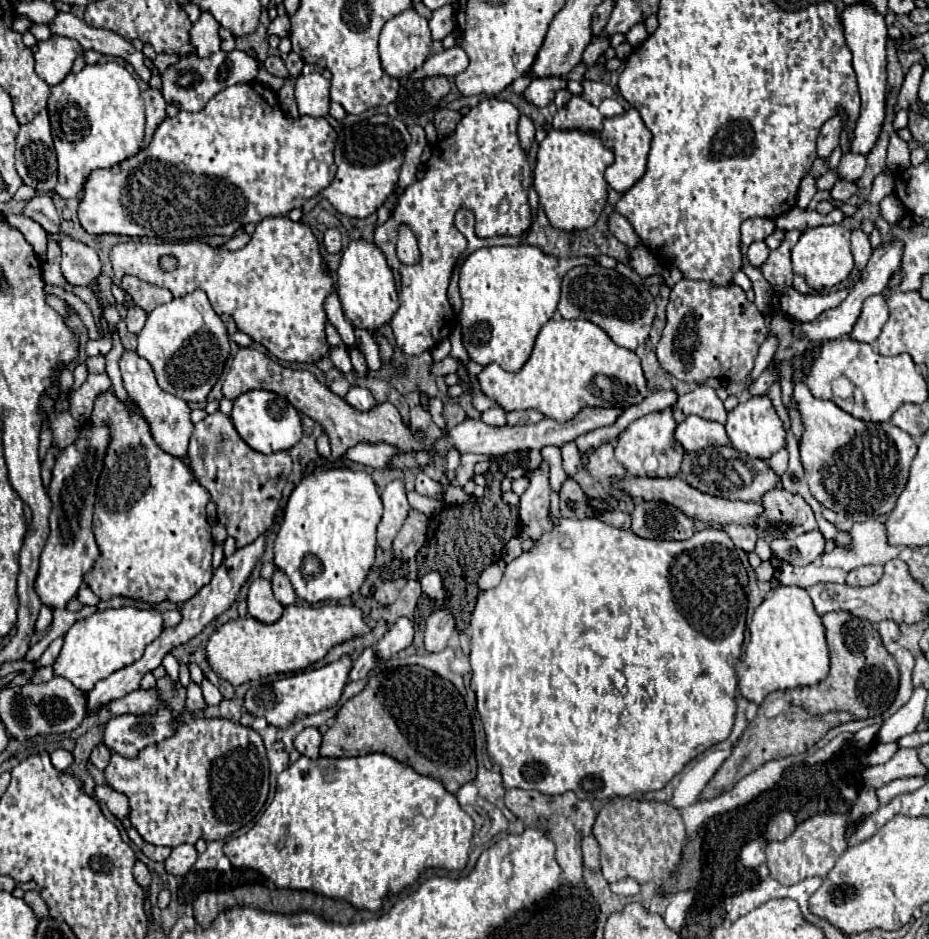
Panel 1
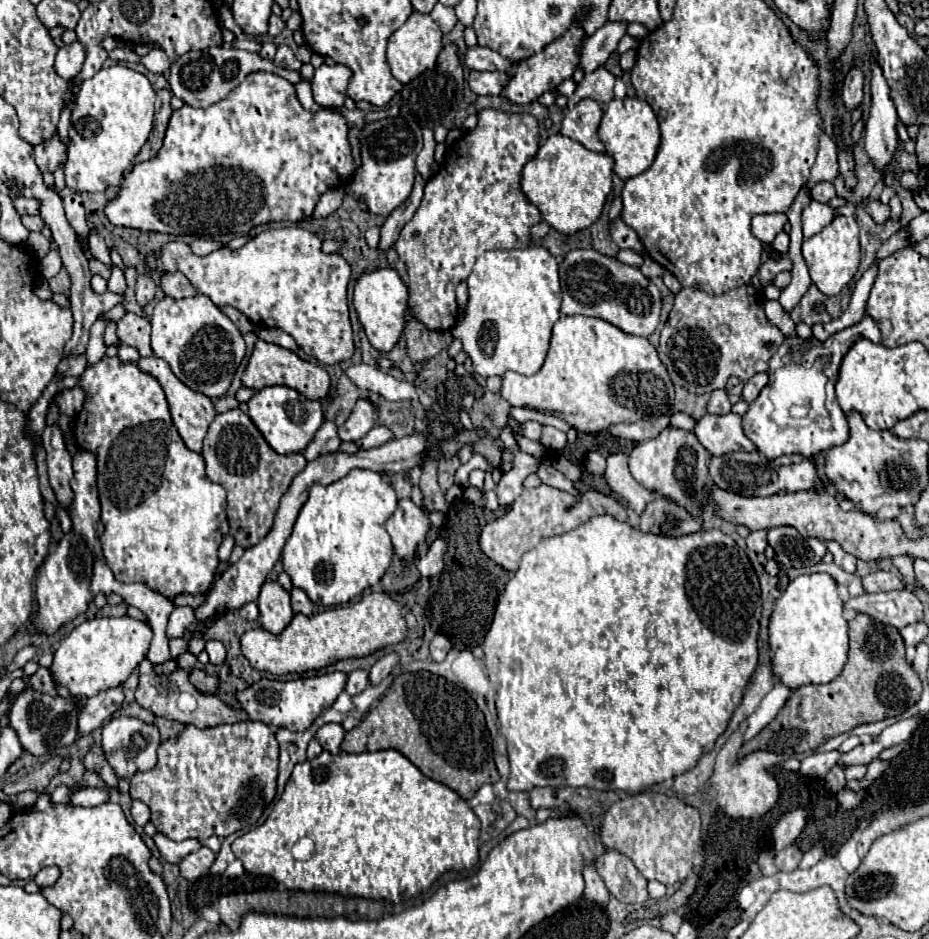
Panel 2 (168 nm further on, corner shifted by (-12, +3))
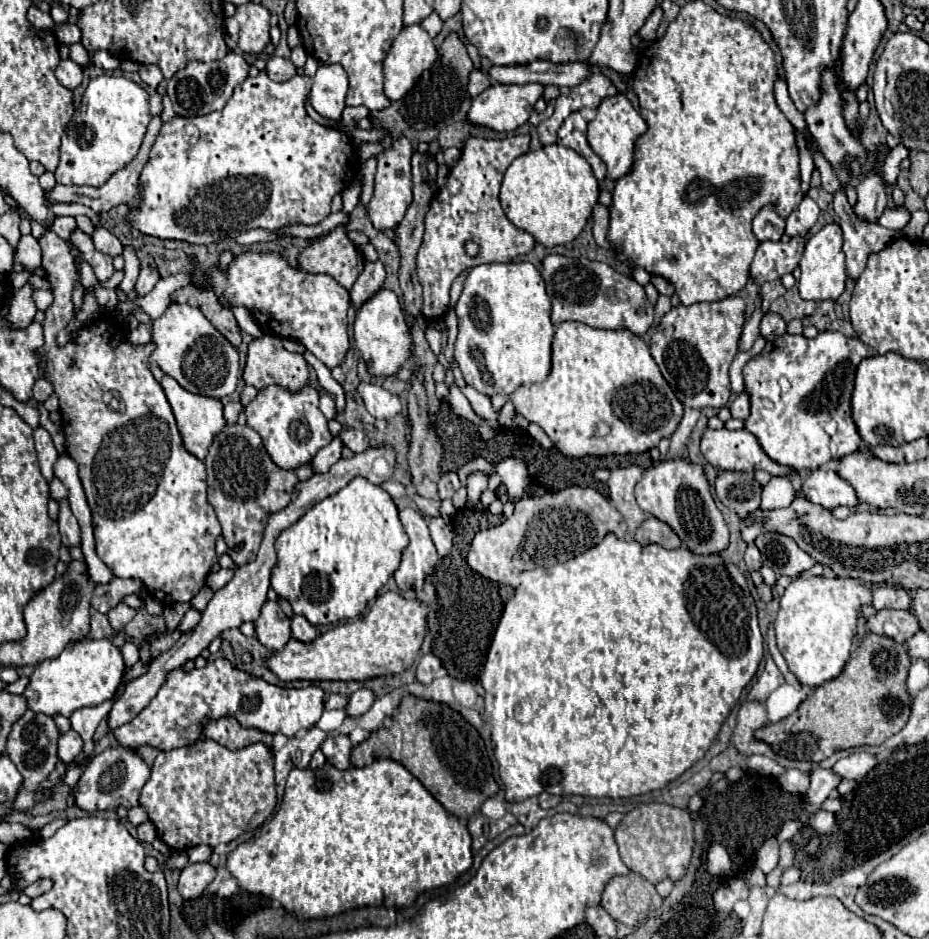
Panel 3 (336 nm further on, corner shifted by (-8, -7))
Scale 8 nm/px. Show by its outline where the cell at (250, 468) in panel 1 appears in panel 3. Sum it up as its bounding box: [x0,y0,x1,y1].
[204,425,298,567]

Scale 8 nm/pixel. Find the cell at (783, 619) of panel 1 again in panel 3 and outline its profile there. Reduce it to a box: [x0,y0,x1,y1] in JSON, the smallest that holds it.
[776,577,872,687]

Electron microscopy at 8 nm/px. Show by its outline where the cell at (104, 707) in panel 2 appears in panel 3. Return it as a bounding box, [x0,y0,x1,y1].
[58,731,82,763]

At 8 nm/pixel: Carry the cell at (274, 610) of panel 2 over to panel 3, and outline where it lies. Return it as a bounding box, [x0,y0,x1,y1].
[254,601,290,651]

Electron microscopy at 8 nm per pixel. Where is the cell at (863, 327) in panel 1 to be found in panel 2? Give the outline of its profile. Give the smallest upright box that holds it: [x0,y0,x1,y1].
[742,315,880,459]

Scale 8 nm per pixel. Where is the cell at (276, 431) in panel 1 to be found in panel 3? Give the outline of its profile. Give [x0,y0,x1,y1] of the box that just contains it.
[244,385,334,469]

